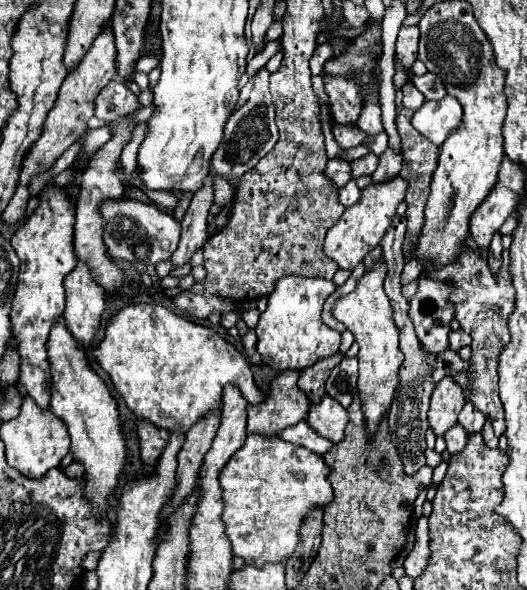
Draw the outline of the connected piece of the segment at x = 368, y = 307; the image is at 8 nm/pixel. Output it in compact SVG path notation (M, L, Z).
M382 261L360 279L356 289L342 299L338 299L334 307L334 317L346 325L346 329L354 335L356 343L360 345L358 361L360 361L360 379L358 379L358 393L362 401L362 411L366 417L366 431L370 439L378 431L384 415L390 411L394 391L398 387L398 369L404 361L404 355L398 347L398 327L392 319L392 307L382 291L382 283L386 277L386 265Z

